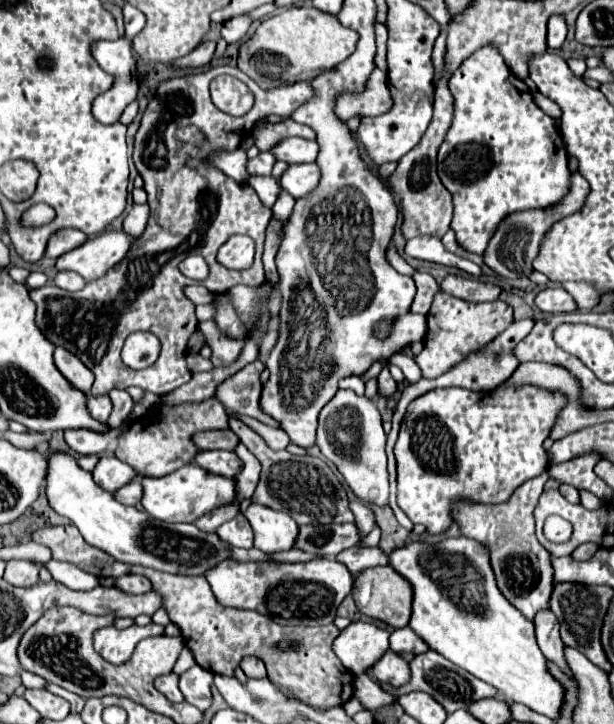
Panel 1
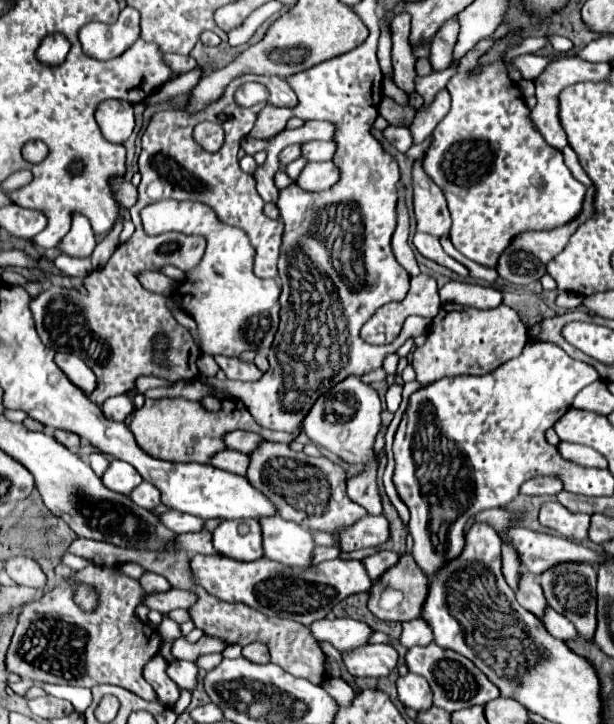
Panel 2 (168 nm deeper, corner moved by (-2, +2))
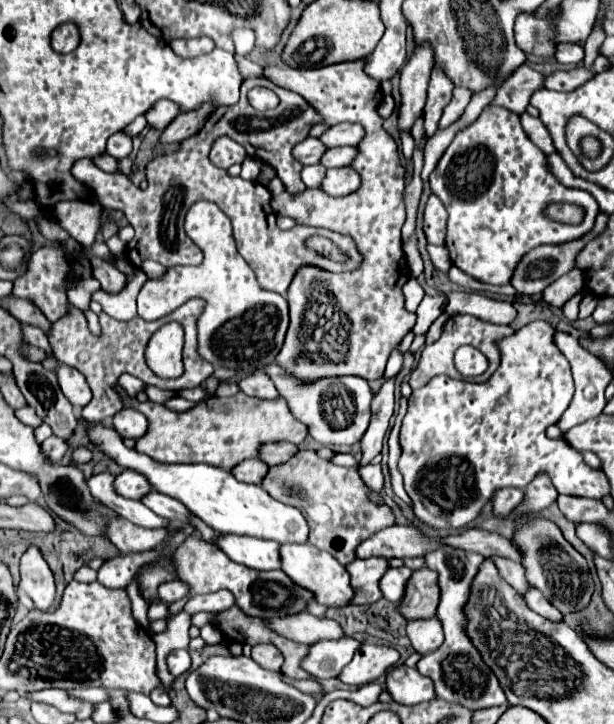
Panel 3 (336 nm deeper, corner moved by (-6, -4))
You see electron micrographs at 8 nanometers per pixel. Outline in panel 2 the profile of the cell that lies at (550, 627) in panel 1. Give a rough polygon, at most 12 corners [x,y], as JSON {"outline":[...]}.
{"outline":[[522,570],[516,600],[538,618],[546,606],[532,572]]}

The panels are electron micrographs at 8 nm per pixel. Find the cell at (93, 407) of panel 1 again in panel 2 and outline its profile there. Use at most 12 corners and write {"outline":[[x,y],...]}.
{"outline":[[126,394],[106,400],[106,418],[124,422],[134,412]]}

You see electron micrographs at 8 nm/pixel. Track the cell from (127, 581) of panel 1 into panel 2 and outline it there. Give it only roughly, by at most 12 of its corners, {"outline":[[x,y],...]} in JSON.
{"outline":[[146,572],[140,578],[148,594],[172,588],[164,576]]}

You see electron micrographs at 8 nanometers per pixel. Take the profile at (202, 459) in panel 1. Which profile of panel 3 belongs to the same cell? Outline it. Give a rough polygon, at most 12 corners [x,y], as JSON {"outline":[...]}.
{"outline":[[258,458],[232,468],[236,480],[260,484],[268,466]]}

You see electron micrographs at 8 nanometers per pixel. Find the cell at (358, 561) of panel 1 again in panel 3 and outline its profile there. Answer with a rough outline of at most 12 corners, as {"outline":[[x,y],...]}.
{"outline":[[388,568],[382,576],[382,596],[394,604],[402,600],[412,570]]}

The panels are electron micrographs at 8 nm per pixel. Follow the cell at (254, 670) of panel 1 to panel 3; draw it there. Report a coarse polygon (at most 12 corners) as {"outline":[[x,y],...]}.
{"outline":[[256,644],[252,660],[264,670],[280,670],[284,662],[272,644]]}

